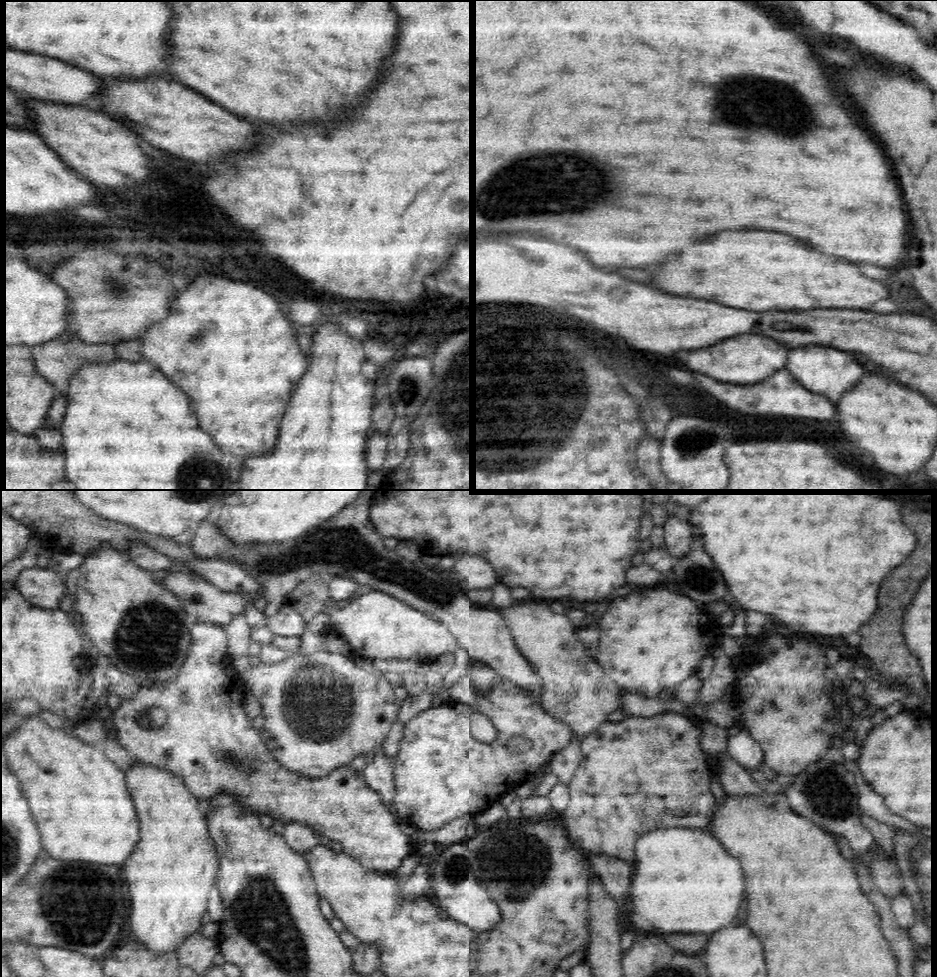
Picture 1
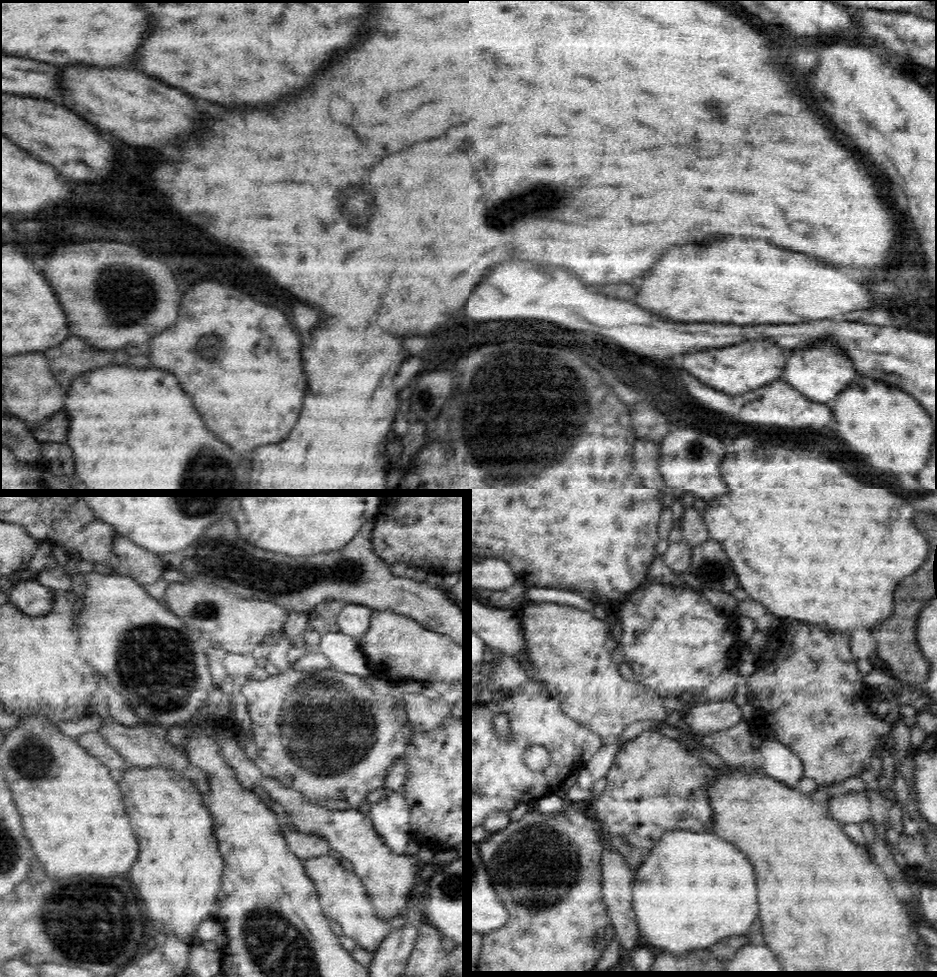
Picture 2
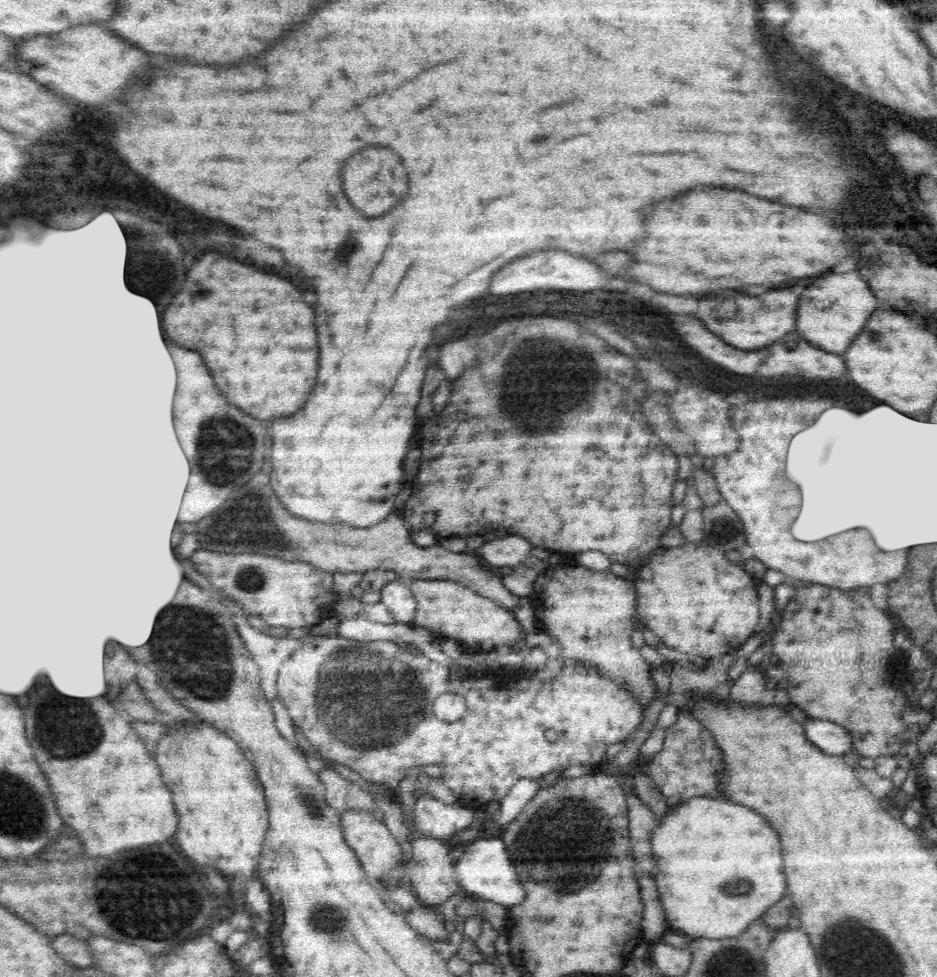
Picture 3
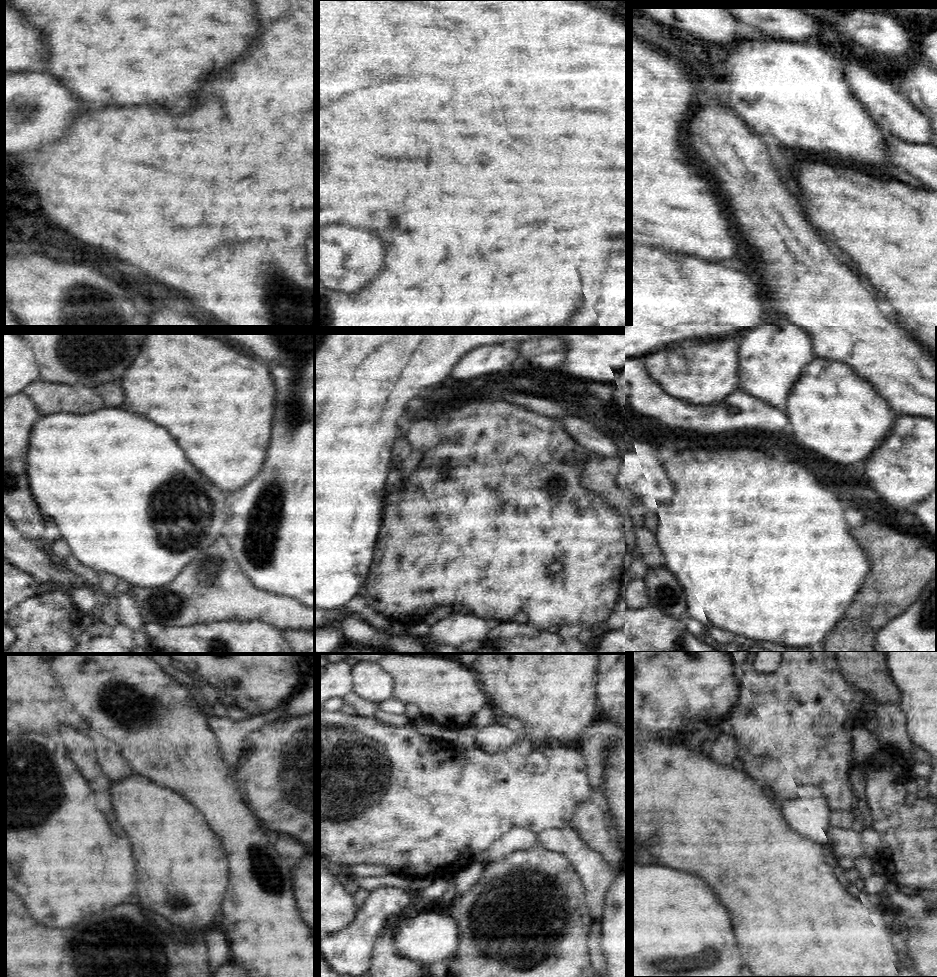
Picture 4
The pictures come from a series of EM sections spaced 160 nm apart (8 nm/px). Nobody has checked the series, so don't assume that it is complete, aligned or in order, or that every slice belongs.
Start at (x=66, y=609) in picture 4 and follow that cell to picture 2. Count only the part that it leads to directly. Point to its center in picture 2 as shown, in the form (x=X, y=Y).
(x=33, y=664)

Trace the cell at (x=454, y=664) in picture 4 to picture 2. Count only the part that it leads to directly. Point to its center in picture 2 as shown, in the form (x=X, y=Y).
(x=396, y=647)

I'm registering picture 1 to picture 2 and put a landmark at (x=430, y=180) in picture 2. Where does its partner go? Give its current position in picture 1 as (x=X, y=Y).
(x=413, y=160)

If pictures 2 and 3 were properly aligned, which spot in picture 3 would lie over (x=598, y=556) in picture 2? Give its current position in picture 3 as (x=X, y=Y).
(x=623, y=535)

